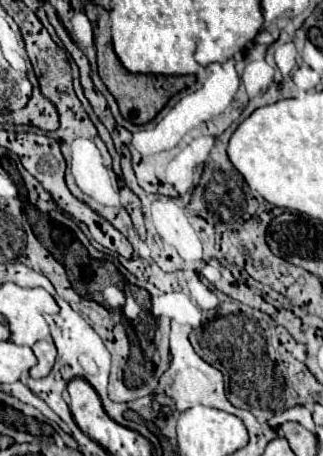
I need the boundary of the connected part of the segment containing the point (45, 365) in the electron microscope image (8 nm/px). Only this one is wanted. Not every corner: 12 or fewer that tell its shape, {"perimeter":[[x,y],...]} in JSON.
{"perimeter":[[52,341],[32,347],[38,363],[30,369],[34,379],[46,377],[54,367],[56,347]]}

